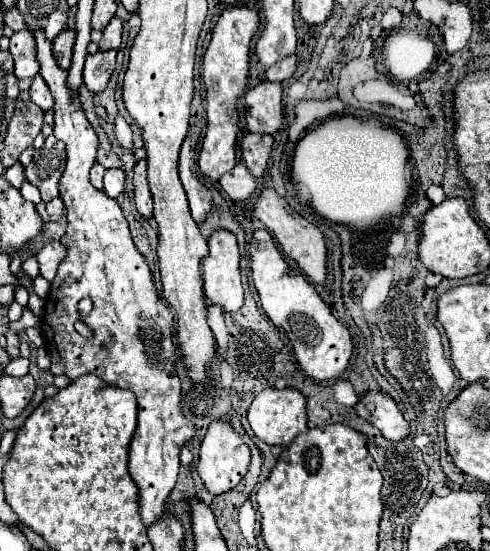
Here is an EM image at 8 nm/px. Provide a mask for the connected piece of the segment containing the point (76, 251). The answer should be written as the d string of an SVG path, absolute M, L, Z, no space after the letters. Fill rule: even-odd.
M40 30L34 32L34 38L42 64L40 76L46 80L54 98L54 136L66 144L66 170L60 178L60 198L68 218L68 230L62 238L68 246L68 254L52 280L46 314L40 326L44 346L52 360L50 372L54 376L68 376L70 380L94 374L108 386L134 392L140 406L140 426L136 426L130 442L128 470L138 486L140 514L148 530L160 520L166 498L176 486L180 448L196 436L194 424L184 418L180 406L180 380L174 370L178 346L172 342L174 316L156 294L148 262L136 250L128 220L118 202L90 184L88 172L98 150L96 132L80 108L78 94L70 94L66 86L68 72L56 64L52 44ZM86 296L92 298L94 308L90 314L82 316L76 306ZM76 320L82 320L92 330L90 338L74 330Z

